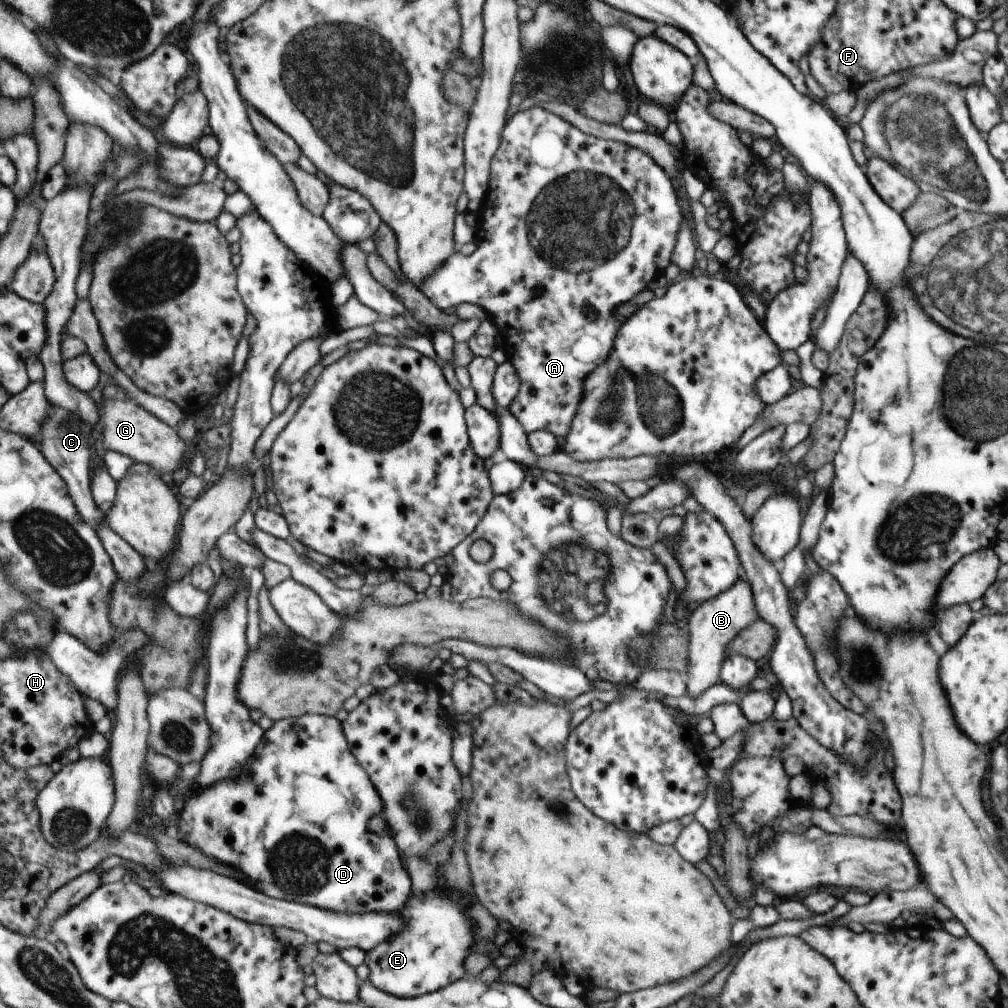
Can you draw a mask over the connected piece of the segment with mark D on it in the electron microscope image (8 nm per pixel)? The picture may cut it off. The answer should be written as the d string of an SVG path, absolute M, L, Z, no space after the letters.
M304 715L275 721L273 728L267 731L261 740L247 772L243 770L239 778L229 778L229 780L217 782L217 786L213 784L211 788L199 790L185 802L185 808L180 808L181 820L176 826L176 832L184 842L201 850L203 854L213 856L215 860L243 872L245 878L255 886L258 892L267 894L271 898L315 906L323 910L333 910L333 912L393 912L401 908L401 904L409 894L409 876L400 863L399 850L389 829L386 827L383 834L373 834L367 830L367 820L371 816L381 816L381 812L384 812L384 804L367 776L359 762L353 758L352 748L345 736L344 724L337 718L328 715Z

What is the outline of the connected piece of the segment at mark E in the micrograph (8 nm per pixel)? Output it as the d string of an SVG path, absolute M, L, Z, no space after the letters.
M425 892L425 894L413 894L409 896L409 904L405 908L397 910L401 928L397 934L391 934L383 942L377 944L373 950L364 952L363 963L369 968L367 982L381 992L400 998L415 998L422 995L430 995L456 983L463 977L463 958L467 956L467 950L473 942L472 926L469 924L463 911L463 905L458 898L453 896L441 896L439 892Z

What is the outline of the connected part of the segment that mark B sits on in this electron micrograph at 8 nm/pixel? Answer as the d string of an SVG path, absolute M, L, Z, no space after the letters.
M739 579L728 591L717 594L693 610L685 626L689 637L688 667L685 668L683 676L685 695L701 696L719 682L720 668L724 662L728 644L757 618L757 612L753 608L751 588L747 581Z

